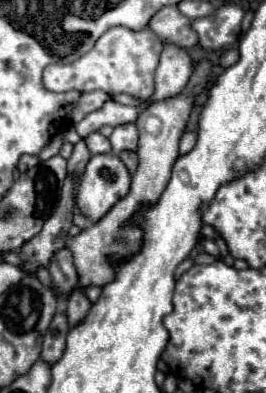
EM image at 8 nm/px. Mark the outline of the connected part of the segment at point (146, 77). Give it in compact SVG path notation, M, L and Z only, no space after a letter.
M111 27L105 31L95 47L67 65L49 65L45 69L45 87L49 91L95 91L101 89L105 93L127 93L137 99L147 99L153 93L153 73L159 63L159 55L163 51L163 43L149 29L131 31L127 27Z

